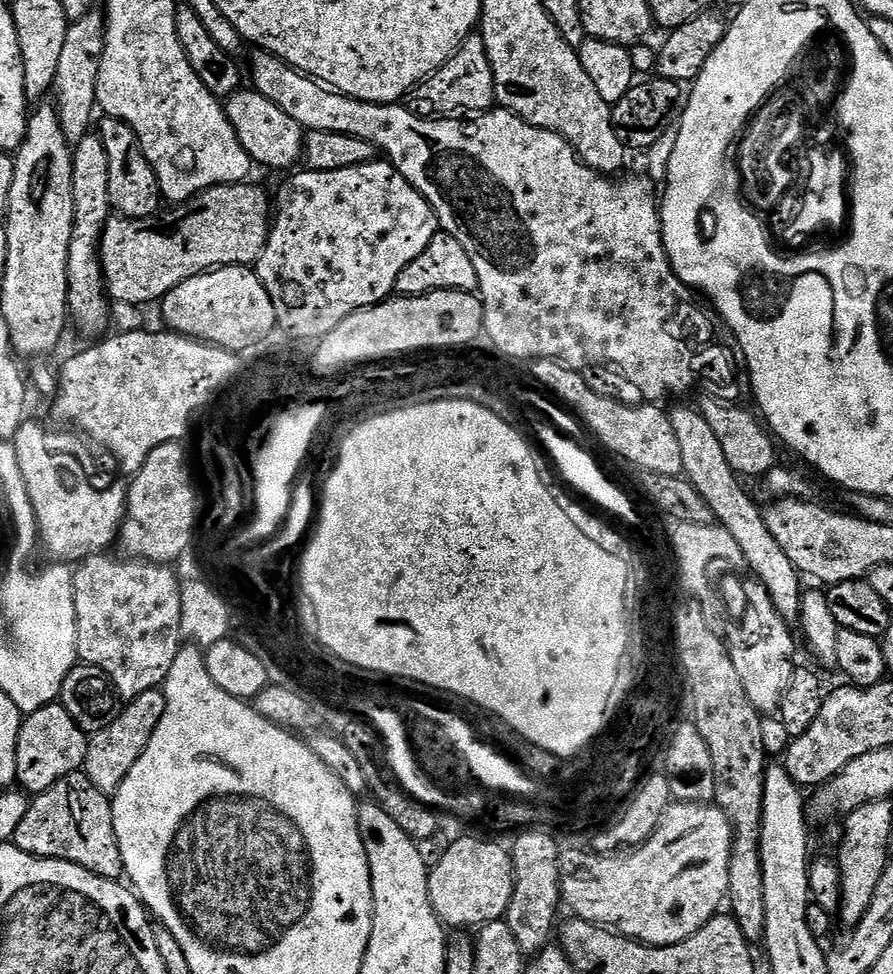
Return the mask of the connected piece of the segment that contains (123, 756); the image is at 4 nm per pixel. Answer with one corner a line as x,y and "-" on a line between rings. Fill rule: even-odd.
160,688
146,690
146,694
138,694
138,698
127,701
120,713
106,726
106,730
98,730
88,736
88,749
84,759
83,773
94,782
99,792
114,794
122,782
126,782
126,774
134,767
134,762
142,758
142,750
150,742
154,730
158,730
158,722
162,722
162,714
166,714
166,698

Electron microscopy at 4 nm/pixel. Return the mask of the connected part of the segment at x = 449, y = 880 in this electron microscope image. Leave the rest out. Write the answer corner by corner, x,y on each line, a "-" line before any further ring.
464,836
454,841
441,854
440,861
431,865
428,893
437,918
449,929
468,930
471,924
483,926
505,919
514,894
511,851
505,845
503,848
492,840
479,840
476,836

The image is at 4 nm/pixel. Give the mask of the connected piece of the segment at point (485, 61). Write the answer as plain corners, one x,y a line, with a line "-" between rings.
479,34
469,36
468,41
433,76
416,85
410,93
410,104
417,113
439,114
444,118
489,111
496,104
496,91
490,58
482,37

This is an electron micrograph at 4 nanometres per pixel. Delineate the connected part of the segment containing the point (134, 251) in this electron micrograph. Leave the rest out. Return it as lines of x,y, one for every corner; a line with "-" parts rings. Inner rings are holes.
241,182
238,184
220,184
217,187
207,188
199,195
192,197
184,204
178,204
170,209
156,213
146,219
126,219
125,216
113,214
109,216
107,226
104,227
103,238
100,242
100,258
103,262
103,272
105,278
105,287
108,290
109,297
114,302
126,302
130,305
146,306
148,302
156,300
161,301
165,294
178,286
182,281
189,280
192,277
200,276
204,272
212,271
215,268
225,267
251,267
262,254
265,244
268,241
269,230
271,228
272,200
267,196
264,189
252,185
252,182

